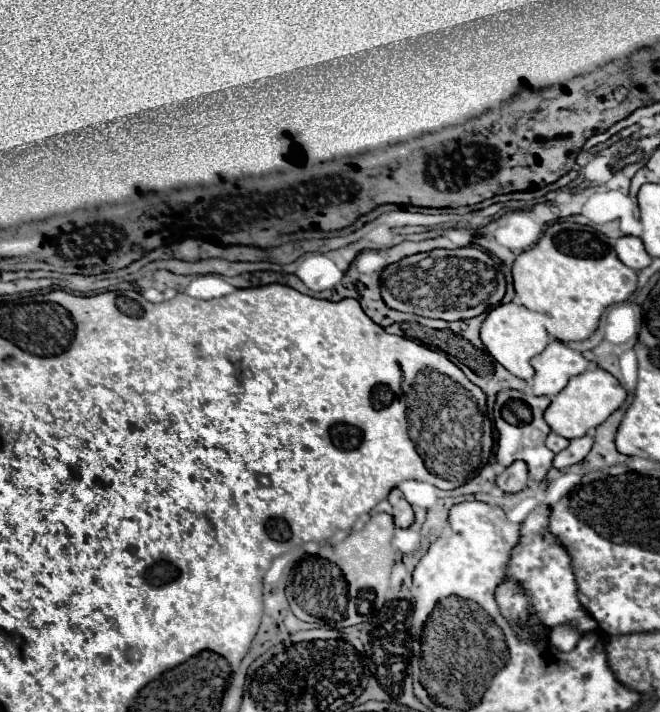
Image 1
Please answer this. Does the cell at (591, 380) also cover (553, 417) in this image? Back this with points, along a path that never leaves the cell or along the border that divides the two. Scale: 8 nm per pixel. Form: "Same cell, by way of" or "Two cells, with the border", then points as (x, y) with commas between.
Same cell, by way of (575, 402)

